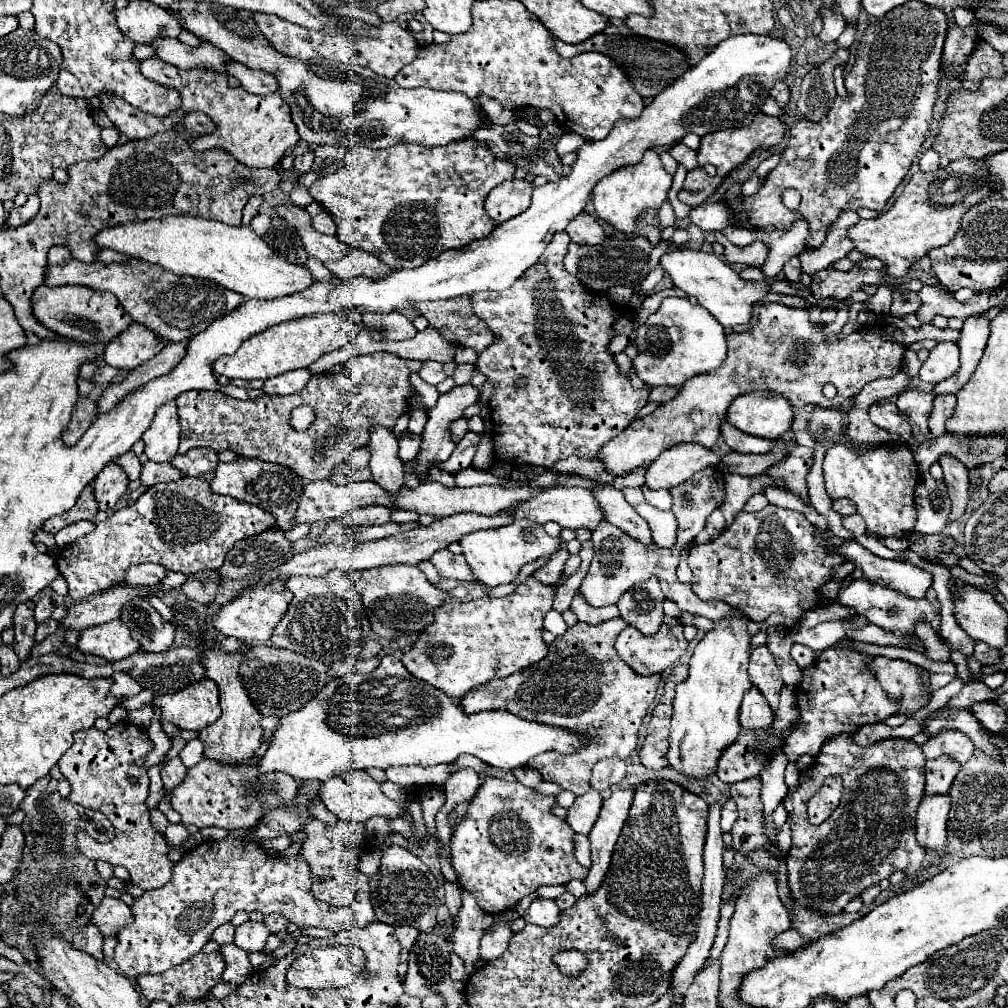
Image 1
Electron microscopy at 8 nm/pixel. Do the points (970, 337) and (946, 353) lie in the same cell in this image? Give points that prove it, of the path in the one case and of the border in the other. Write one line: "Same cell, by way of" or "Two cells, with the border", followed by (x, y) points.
Two cells, with the border (935, 385), (937, 383), (943, 382), (945, 379), (950, 379), (959, 370), (960, 351), (957, 347), (956, 342)

